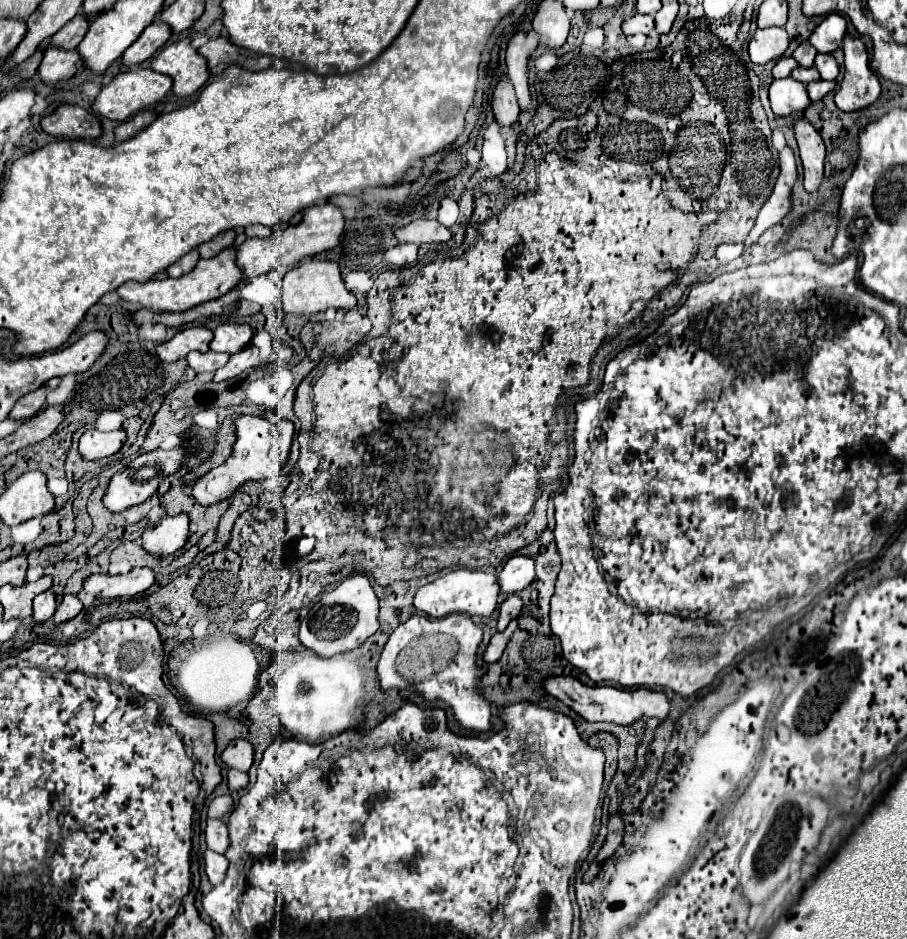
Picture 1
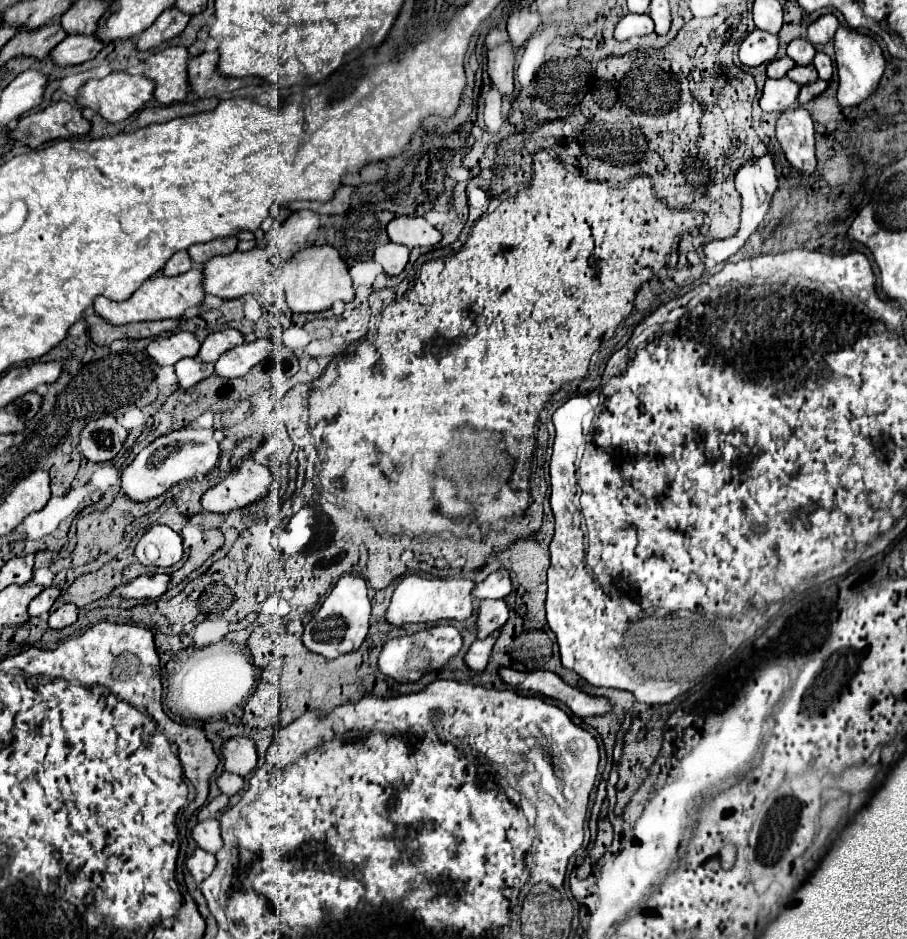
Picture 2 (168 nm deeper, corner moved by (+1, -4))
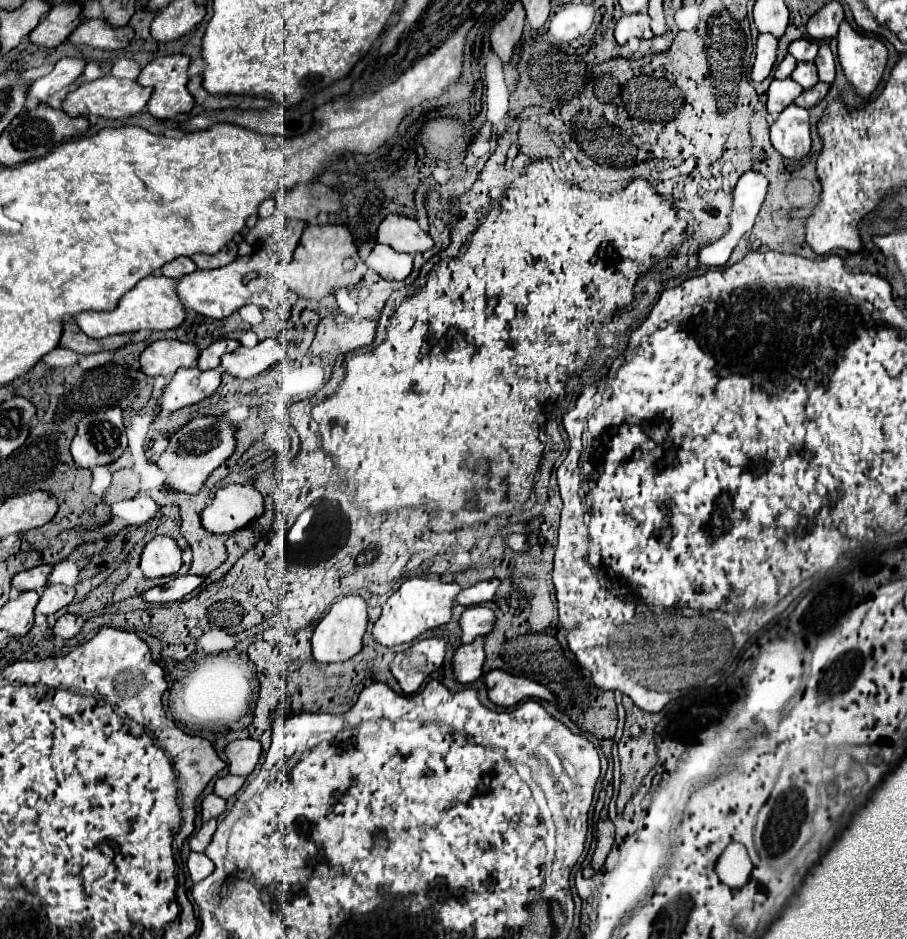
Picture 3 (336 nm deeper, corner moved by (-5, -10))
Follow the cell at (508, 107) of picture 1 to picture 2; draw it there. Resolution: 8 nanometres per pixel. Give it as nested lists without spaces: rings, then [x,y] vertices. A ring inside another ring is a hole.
[[[509,42],[493,48],[487,52],[487,72],[493,86],[499,90],[501,96],[513,96],[513,66],[515,54]]]

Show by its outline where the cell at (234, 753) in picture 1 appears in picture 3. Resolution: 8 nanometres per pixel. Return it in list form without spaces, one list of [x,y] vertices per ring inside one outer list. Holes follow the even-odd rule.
[[[251,738],[233,740],[225,748],[225,756],[229,760],[229,772],[235,776],[249,776],[257,766],[261,754],[261,744]]]

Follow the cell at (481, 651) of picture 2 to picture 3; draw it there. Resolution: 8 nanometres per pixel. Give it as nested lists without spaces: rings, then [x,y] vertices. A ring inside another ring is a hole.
[[[475,638],[471,644],[461,644],[453,654],[453,678],[459,684],[473,684],[483,674],[483,642]]]

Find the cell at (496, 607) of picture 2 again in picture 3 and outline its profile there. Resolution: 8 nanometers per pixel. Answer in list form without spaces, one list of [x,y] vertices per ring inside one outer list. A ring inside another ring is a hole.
[[[473,606],[467,608],[461,618],[459,618],[459,628],[461,628],[461,642],[469,644],[473,642],[477,636],[485,636],[487,632],[491,632],[495,624],[495,614],[485,608],[485,606]]]

